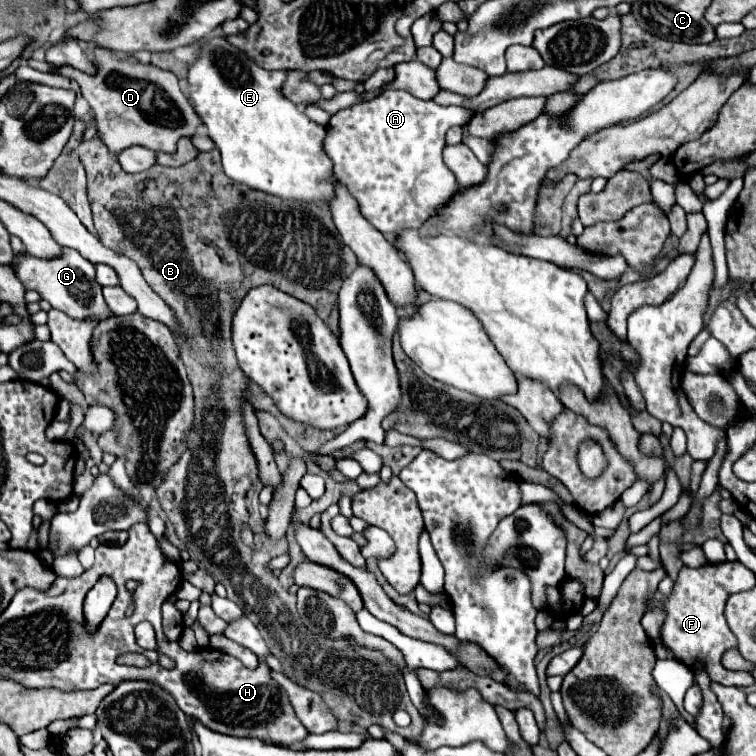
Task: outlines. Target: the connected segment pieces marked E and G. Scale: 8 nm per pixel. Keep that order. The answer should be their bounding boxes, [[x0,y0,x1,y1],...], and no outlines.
[[187,36,335,204],[11,248,111,320]]

